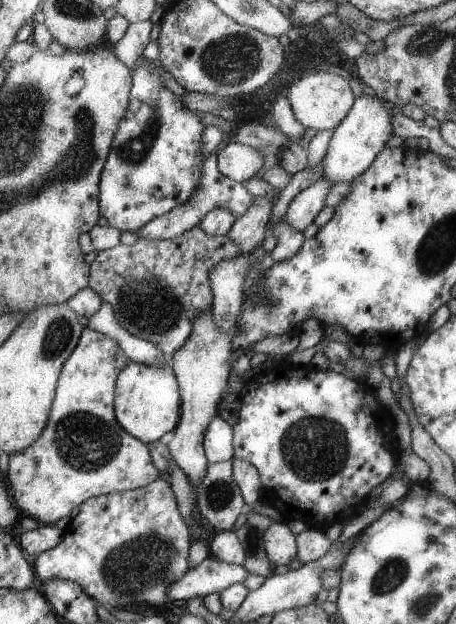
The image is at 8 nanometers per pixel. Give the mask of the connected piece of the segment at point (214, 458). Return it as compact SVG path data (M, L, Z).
M217 414L212 416L202 438L202 447L208 463L233 459L232 428Z

